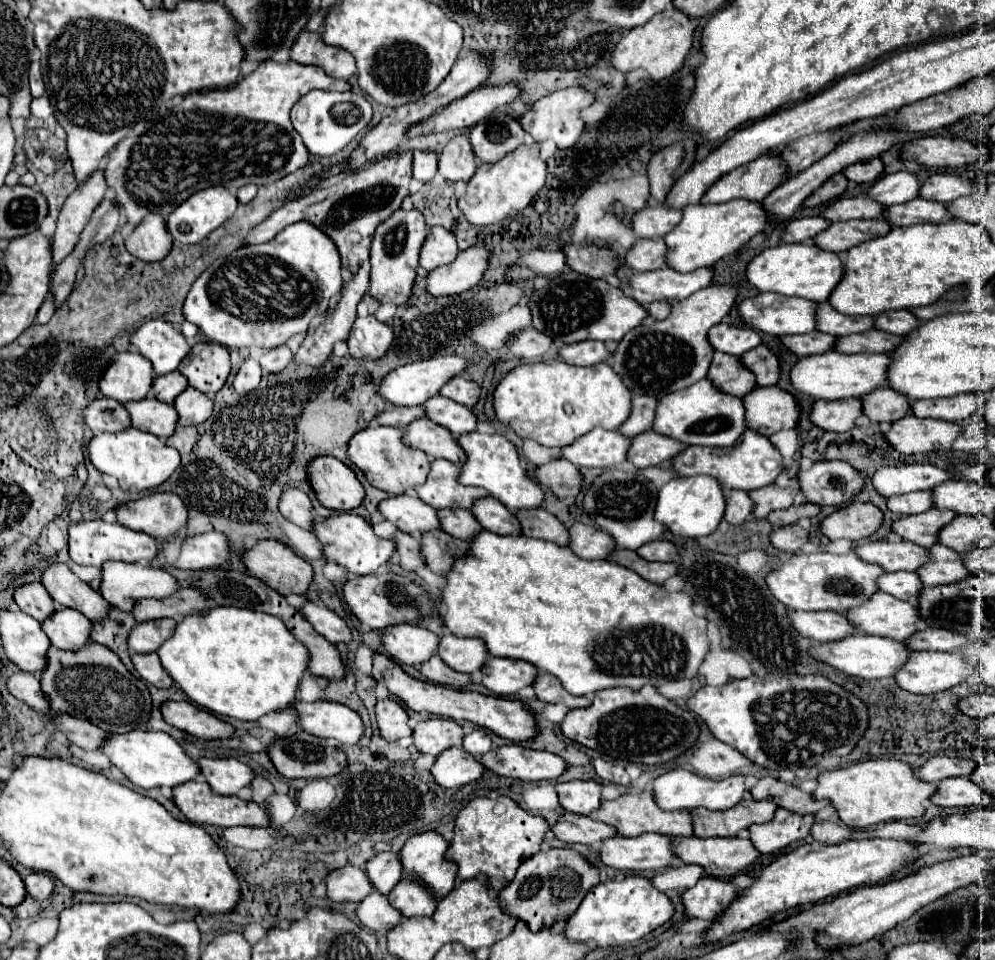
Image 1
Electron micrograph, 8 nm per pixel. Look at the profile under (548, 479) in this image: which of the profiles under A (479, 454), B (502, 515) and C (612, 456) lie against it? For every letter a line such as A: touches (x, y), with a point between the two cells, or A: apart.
A: touches (538, 482)
B: apart
C: touches (571, 462)

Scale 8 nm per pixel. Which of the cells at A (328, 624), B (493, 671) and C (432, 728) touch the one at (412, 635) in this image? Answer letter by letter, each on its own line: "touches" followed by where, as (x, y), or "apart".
A: apart
B: apart
C: apart

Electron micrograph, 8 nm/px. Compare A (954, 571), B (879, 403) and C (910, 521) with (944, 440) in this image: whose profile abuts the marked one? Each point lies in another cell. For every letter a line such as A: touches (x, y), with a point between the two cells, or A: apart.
A: apart
B: touches (899, 419)
C: apart

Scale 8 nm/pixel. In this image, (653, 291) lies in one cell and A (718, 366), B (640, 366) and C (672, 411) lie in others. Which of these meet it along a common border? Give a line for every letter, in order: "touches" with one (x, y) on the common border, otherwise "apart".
A: apart
B: touches (692, 292)
C: apart

